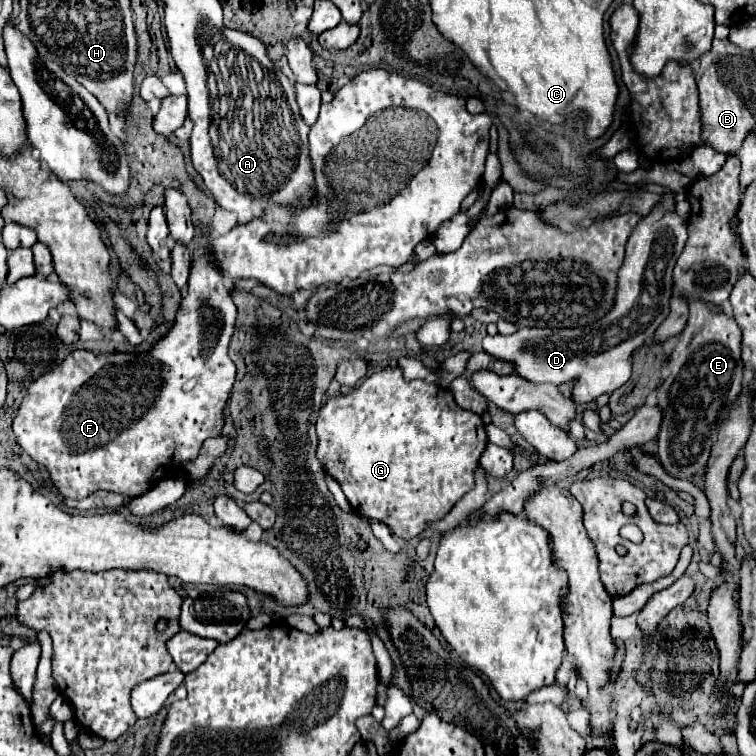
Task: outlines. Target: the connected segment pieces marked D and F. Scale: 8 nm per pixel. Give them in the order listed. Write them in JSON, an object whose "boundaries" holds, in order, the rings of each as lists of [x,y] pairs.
{"boundaries":[[[[665,192],[661,200],[653,206],[653,210],[639,220],[633,234],[627,240],[627,254],[623,268],[619,270],[619,298],[615,308],[595,324],[587,328],[563,328],[563,330],[549,330],[549,328],[521,328],[511,336],[485,336],[483,350],[499,360],[509,360],[515,364],[515,372],[531,382],[549,382],[549,384],[563,384],[571,378],[577,380],[573,386],[573,398],[579,404],[587,404],[601,394],[611,394],[619,386],[623,386],[631,376],[631,352],[645,344],[655,328],[665,320],[669,314],[669,300],[671,300],[671,272],[679,252],[683,250],[687,240],[687,222],[675,210],[675,194]]],[[[197,246],[187,292],[169,332],[155,340],[147,352],[93,354],[89,350],[71,350],[61,364],[29,384],[13,420],[17,444],[47,468],[53,486],[65,498],[83,500],[97,490],[131,498],[149,492],[157,486],[153,476],[159,468],[163,468],[165,476],[175,476],[179,464],[199,456],[207,438],[221,436],[223,408],[235,380],[235,364],[227,354],[235,312],[223,276],[211,268],[207,248]]]]}

